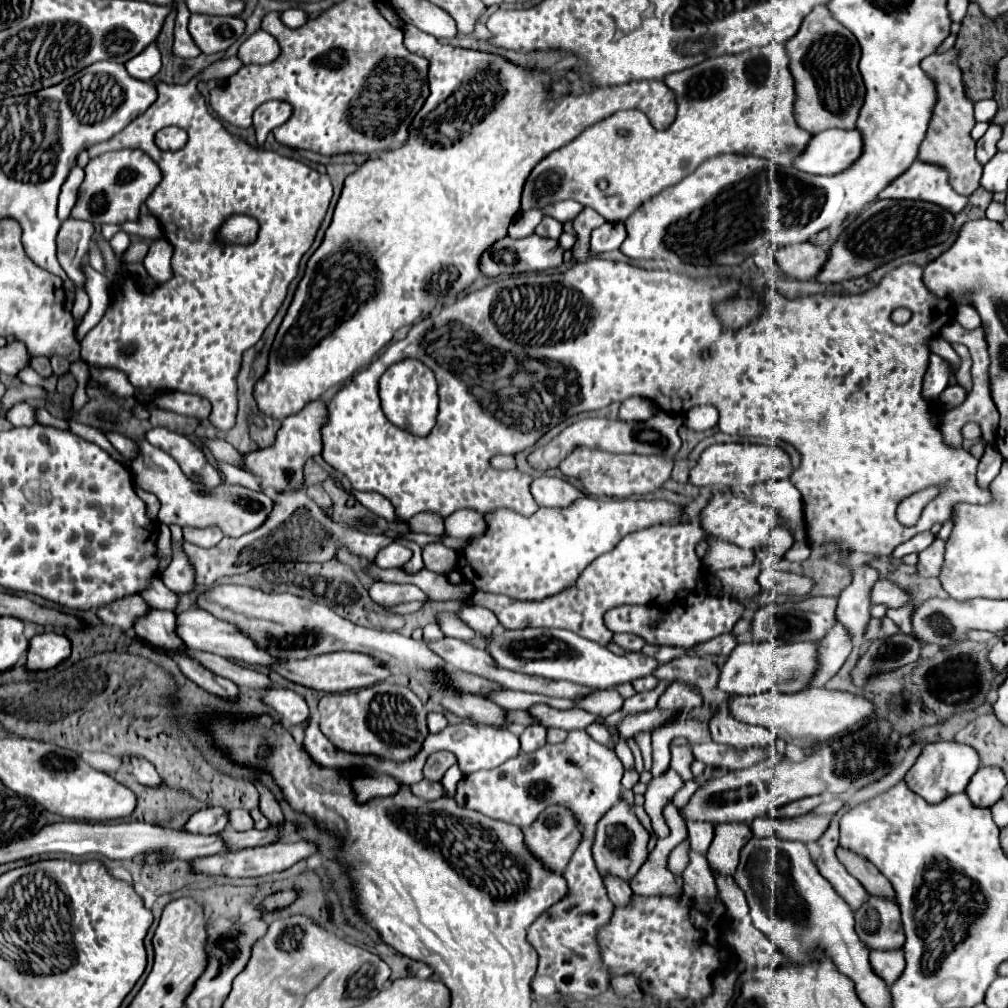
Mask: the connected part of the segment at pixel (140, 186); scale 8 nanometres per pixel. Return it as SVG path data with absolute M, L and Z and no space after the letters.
M141 150L107 152L91 158L85 168L85 180L79 186L77 204L71 218L89 220L93 224L123 224L139 218L139 208L161 180L159 166Z

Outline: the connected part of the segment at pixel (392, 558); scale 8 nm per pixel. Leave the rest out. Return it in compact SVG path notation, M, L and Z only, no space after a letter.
M392 542L389 546L385 546L383 550L379 550L377 558L375 558L375 564L379 568L397 568L397 566L403 566L407 564L407 560L412 557L412 551L397 542Z

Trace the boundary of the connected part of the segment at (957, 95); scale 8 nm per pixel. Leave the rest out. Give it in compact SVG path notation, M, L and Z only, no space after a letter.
M949 48L941 54L931 54L921 62L921 68L927 70L937 82L939 100L937 100L927 136L919 148L919 160L945 166L949 172L949 184L953 186L953 190L963 196L971 196L979 188L983 166L975 158L975 140L971 138L971 128L975 124L973 102L967 100L957 58L959 58L959 52L955 48Z

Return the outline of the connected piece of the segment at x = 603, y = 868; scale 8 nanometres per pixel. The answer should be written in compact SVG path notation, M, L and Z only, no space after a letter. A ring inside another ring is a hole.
M619 800L597 824L595 842L593 842L593 858L599 872L613 874L623 880L631 880L631 876L635 876L637 870L647 860L647 842L649 842L649 832L643 828L633 808L625 800Z

